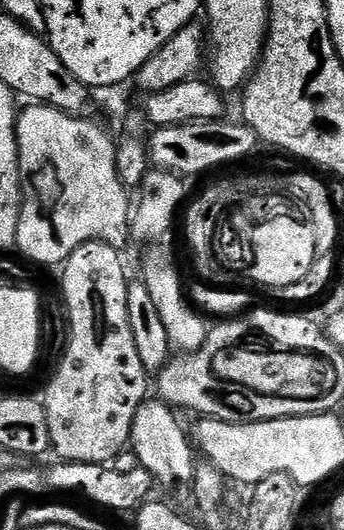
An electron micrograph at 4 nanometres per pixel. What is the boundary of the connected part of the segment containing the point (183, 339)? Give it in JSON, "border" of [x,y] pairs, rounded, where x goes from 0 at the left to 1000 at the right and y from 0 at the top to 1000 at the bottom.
{"border":[[[442,464],[433,468],[442,468],[433,472],[430,479],[419,487],[419,543],[416,549],[427,555],[427,558],[448,568],[448,579],[459,583],[459,600],[471,600],[471,615],[483,615],[483,638],[488,640],[485,651],[491,658],[509,660],[512,657],[517,662],[515,666],[523,668],[555,668],[561,664],[570,664],[590,653],[590,649],[599,645],[599,638],[605,636],[605,621],[610,617],[610,604],[596,591],[584,589],[578,581],[570,579],[567,574],[558,572],[549,553],[541,549],[541,536],[535,543],[535,528],[529,523],[523,523],[523,506],[517,500],[512,500],[512,483],[506,477],[497,475],[488,468],[453,468],[465,464]]]}

